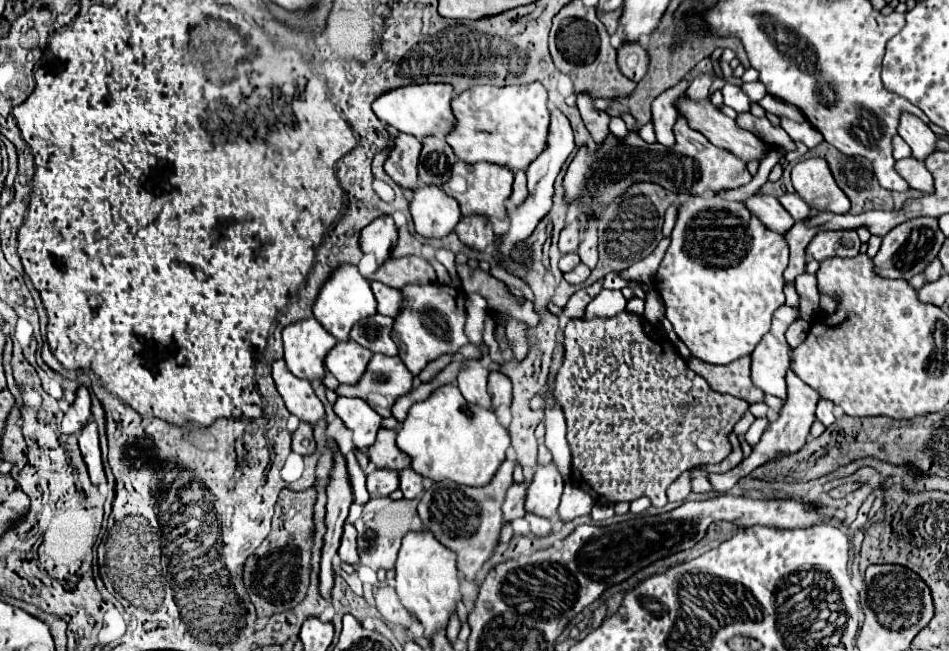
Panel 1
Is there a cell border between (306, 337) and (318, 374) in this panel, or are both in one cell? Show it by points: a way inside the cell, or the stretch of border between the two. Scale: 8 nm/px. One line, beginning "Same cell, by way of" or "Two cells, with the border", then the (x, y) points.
Same cell, by way of (307, 355)

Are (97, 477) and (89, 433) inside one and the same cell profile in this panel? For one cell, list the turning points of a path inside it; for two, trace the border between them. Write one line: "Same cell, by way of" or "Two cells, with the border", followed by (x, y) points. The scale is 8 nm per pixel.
Same cell, by way of (95, 455)

